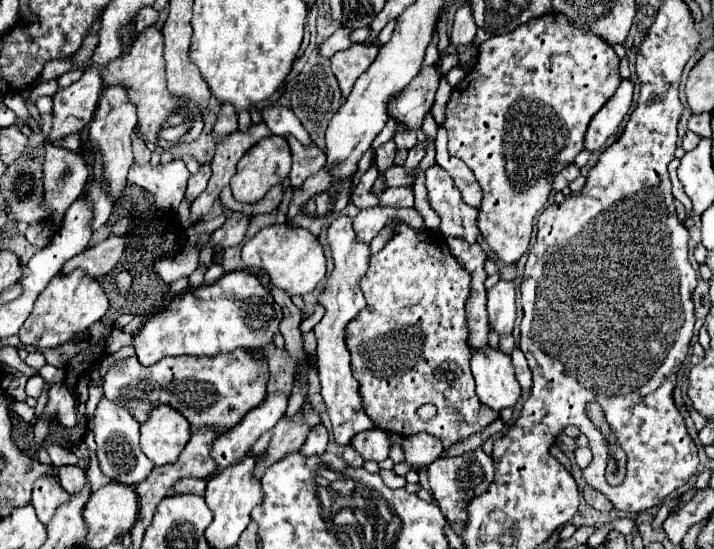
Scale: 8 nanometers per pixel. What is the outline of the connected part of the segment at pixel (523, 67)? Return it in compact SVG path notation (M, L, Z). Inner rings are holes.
M545 13L511 33L495 35L479 45L477 63L453 87L445 127L449 133L449 155L465 161L483 189L479 229L505 265L517 263L527 253L533 219L545 207L553 191L553 179L585 149L589 121L609 101L619 83L619 57L613 47L593 37L593 33L573 29L567 17L559 13Z

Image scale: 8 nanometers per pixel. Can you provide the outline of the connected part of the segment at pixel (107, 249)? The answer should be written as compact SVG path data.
M129 235L109 237L103 243L79 253L73 259L69 259L61 267L59 275L67 275L75 269L81 269L81 271L85 271L85 275L89 275L93 279L99 279L99 277L107 275L121 261L125 249L129 249L129 241L131 241Z

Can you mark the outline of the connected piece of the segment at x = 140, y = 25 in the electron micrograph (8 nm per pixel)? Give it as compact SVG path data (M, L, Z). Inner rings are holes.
M149 7L149 9L141 9L141 13L139 13L139 17L137 17L137 23L135 23L135 27L137 27L139 31L143 31L143 29L149 29L149 25L151 25L151 27L155 25L157 17L159 17L159 11L155 11L153 7Z

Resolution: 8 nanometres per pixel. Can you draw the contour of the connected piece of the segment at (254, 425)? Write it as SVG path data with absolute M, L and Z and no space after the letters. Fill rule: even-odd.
M269 393L265 399L265 405L251 409L249 415L245 415L245 421L233 429L233 433L225 433L225 437L217 437L211 447L211 457L217 463L217 475L229 467L247 457L249 449L255 445L255 441L277 421L283 417L287 409L287 397L283 393Z

